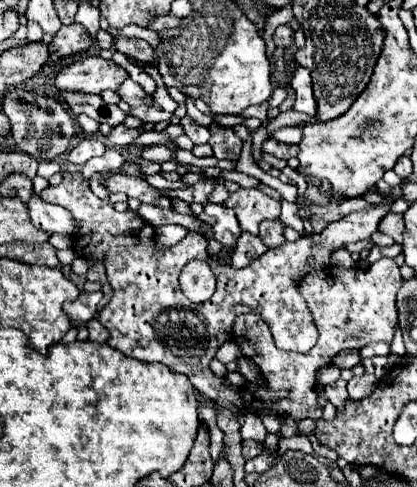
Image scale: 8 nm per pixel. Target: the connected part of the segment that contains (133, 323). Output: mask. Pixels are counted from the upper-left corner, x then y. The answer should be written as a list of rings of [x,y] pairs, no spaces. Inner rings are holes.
[[[65,173],[61,185],[47,187],[39,197],[71,211],[79,225],[79,235],[73,241],[75,253],[79,257],[95,257],[105,263],[107,279],[113,287],[113,299],[105,311],[99,313],[99,321],[109,331],[109,347],[133,359],[163,363],[171,371],[187,375],[195,389],[235,415],[241,415],[245,409],[241,393],[229,381],[213,375],[209,369],[217,349],[233,333],[235,317],[247,311],[255,311],[269,323],[279,349],[299,353],[309,351],[315,345],[319,333],[311,323],[311,313],[307,311],[305,299],[297,291],[299,281],[309,271],[327,267],[333,251],[343,249],[355,241],[371,239],[379,221],[389,213],[393,203],[391,197],[385,197],[389,199],[387,203],[369,205],[363,211],[329,223],[321,233],[303,235],[295,243],[269,249],[265,255],[253,259],[253,263],[243,269],[233,269],[209,257],[207,241],[197,233],[187,233],[187,237],[177,245],[165,251],[155,251],[155,229],[149,223],[143,223],[143,219],[133,211],[119,213],[109,201],[99,199],[89,189],[89,183],[81,177],[81,173]],[[191,259],[209,263],[217,277],[217,291],[205,303],[191,303],[179,287],[179,271]]]

